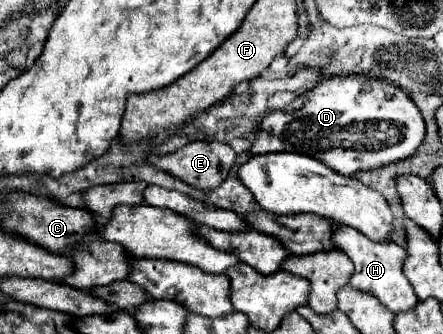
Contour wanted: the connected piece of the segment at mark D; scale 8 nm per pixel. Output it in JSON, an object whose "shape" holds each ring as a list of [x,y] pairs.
{"shape":[[[368,75],[328,77],[288,107],[266,113],[250,153],[296,151],[320,159],[340,175],[354,175],[360,169],[376,169],[410,157],[420,147],[424,131],[424,119],[412,99],[390,81]]]}

